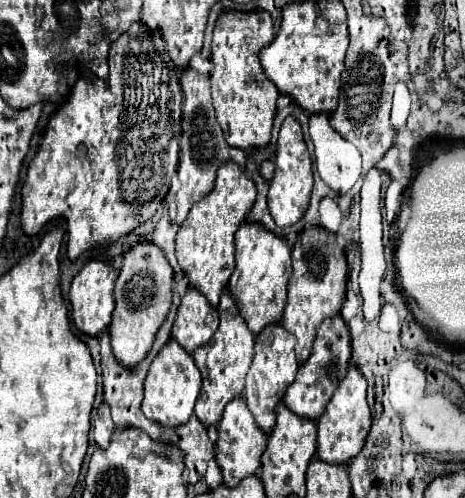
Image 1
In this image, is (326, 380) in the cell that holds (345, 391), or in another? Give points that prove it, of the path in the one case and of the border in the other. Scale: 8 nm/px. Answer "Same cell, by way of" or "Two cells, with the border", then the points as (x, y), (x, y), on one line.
Two cells, with the border (316, 421), (323, 414), (331, 395), (334, 393), (335, 387), (338, 385), (339, 379), (343, 378), (349, 366)

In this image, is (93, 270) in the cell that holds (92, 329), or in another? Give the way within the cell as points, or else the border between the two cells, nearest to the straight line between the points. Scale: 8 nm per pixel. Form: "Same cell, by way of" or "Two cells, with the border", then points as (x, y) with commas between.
Same cell, by way of (93, 301)

